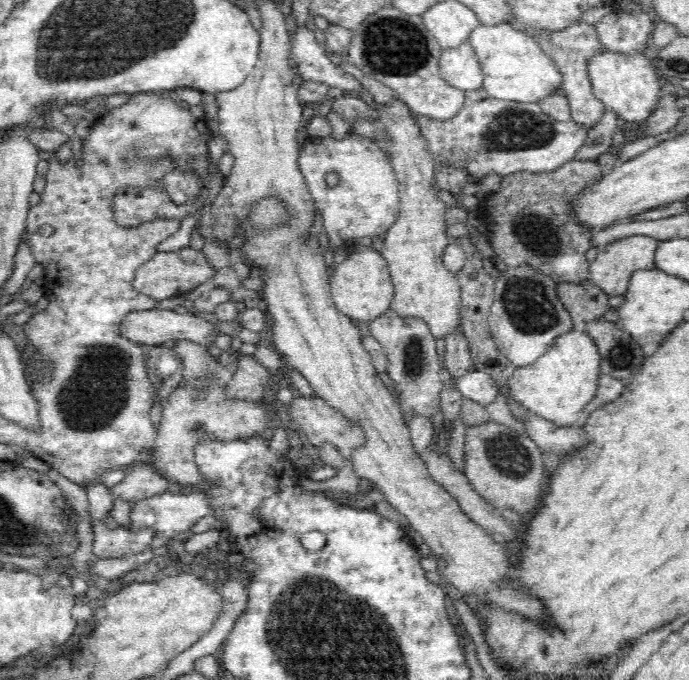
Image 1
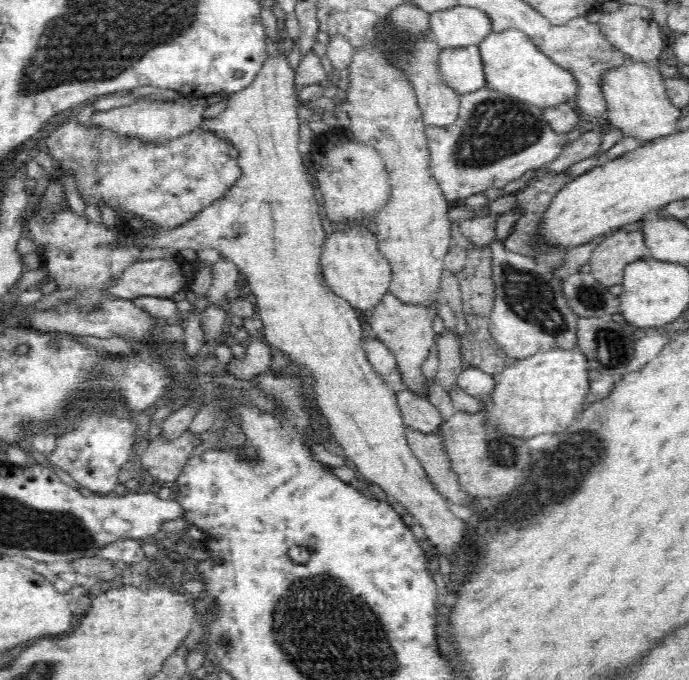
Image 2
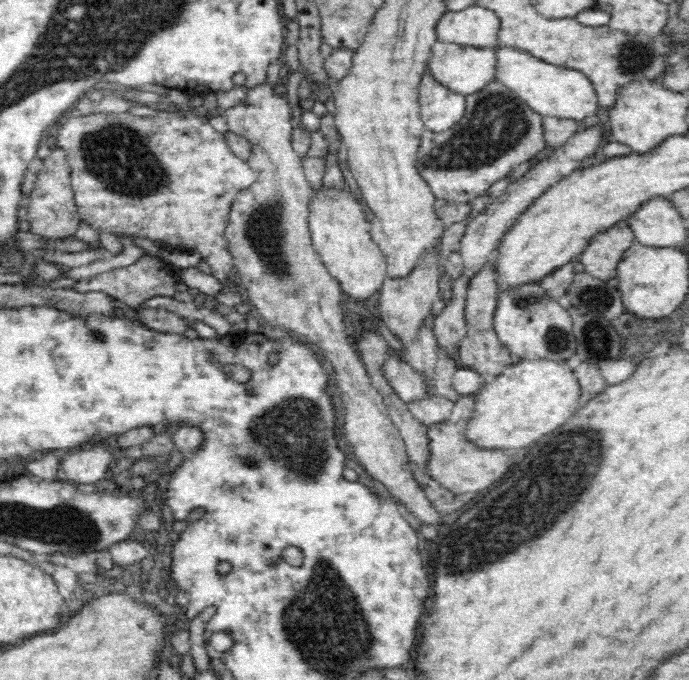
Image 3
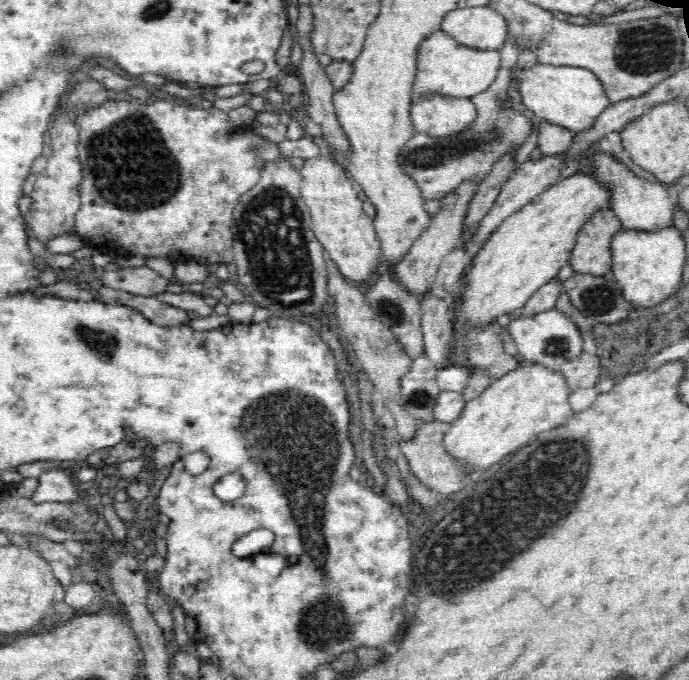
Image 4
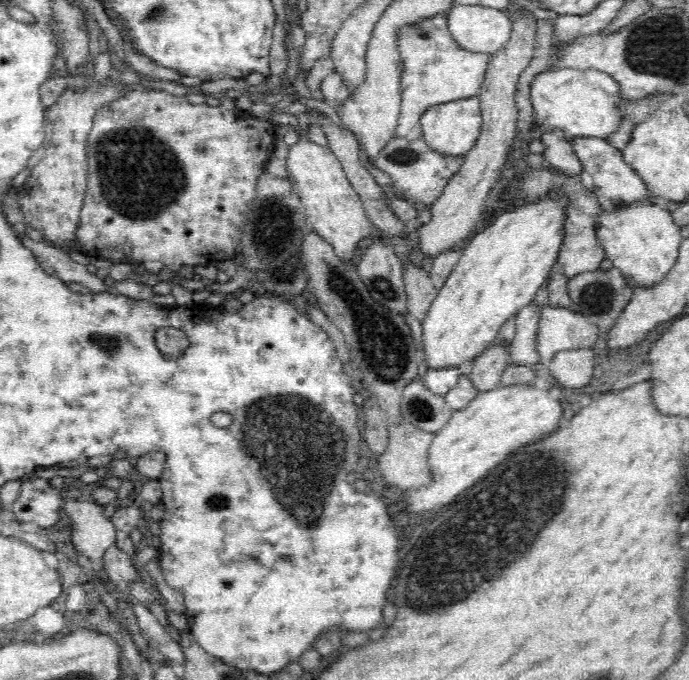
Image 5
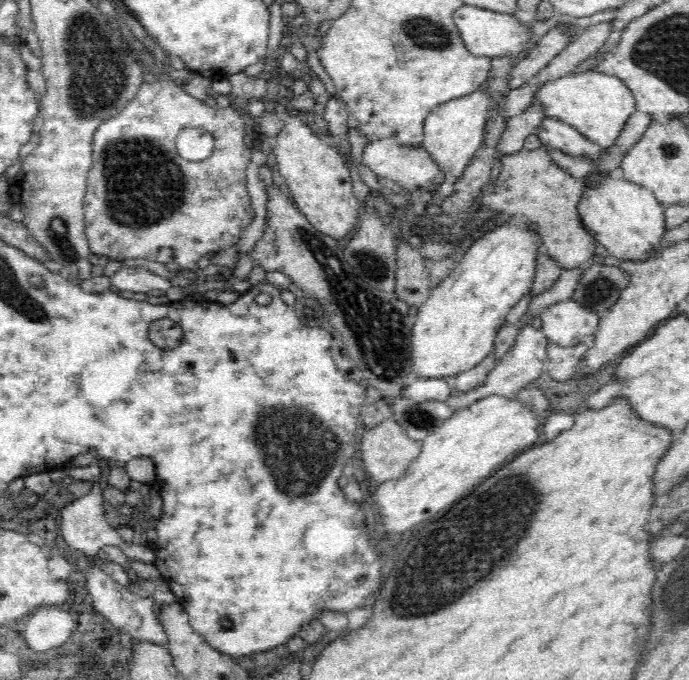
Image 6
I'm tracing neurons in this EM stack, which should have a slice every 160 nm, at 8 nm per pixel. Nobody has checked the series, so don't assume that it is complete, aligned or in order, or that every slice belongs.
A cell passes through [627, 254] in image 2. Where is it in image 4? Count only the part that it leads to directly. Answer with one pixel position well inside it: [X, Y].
[592, 256]

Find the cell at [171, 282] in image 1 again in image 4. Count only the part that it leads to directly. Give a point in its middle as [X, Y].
[142, 281]

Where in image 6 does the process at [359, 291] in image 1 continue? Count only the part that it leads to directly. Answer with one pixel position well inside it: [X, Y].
[317, 176]

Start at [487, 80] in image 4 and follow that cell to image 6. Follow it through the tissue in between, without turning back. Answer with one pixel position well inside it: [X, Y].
[396, 56]

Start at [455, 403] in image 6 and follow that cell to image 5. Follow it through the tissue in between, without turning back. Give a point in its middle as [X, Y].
[524, 348]

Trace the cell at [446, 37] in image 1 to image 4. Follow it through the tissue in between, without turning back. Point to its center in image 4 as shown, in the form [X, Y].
[480, 28]

